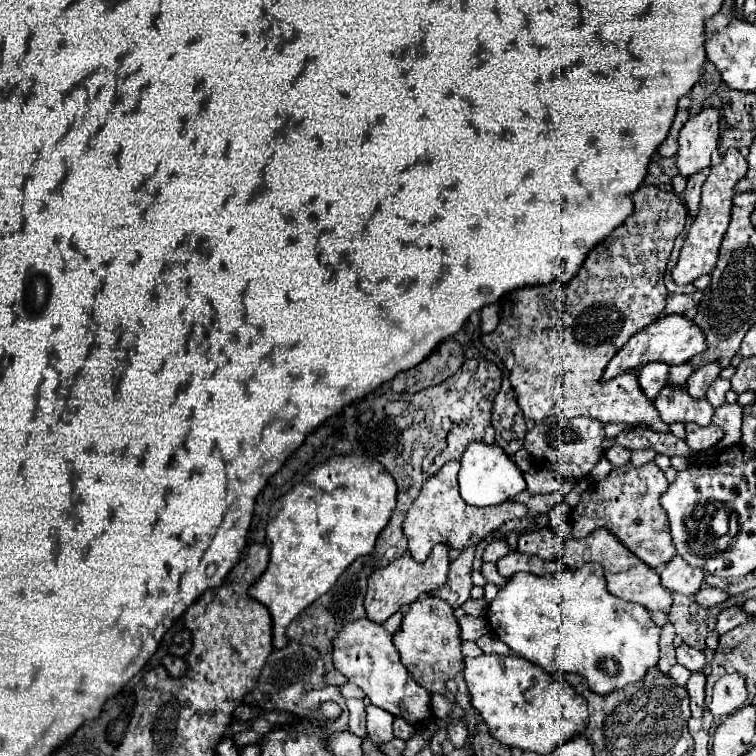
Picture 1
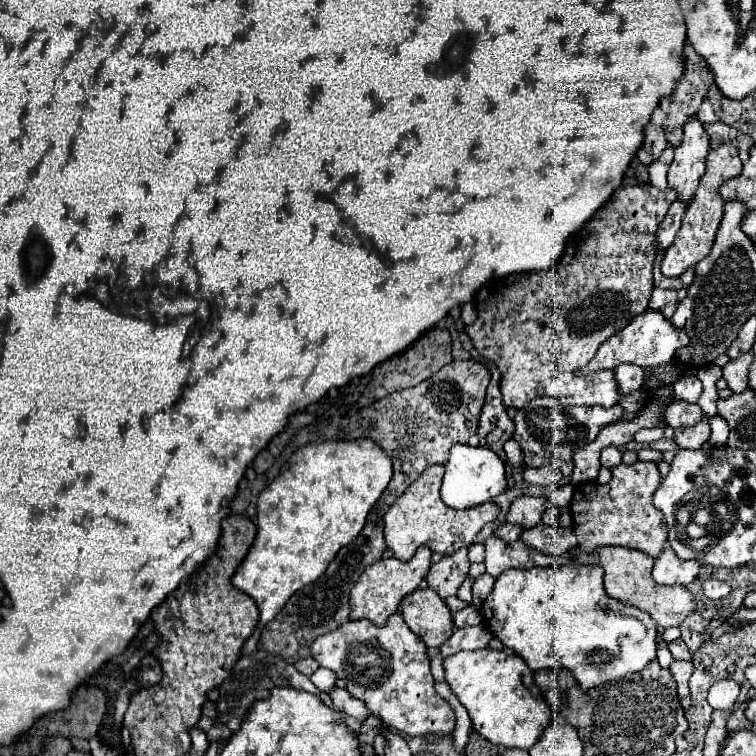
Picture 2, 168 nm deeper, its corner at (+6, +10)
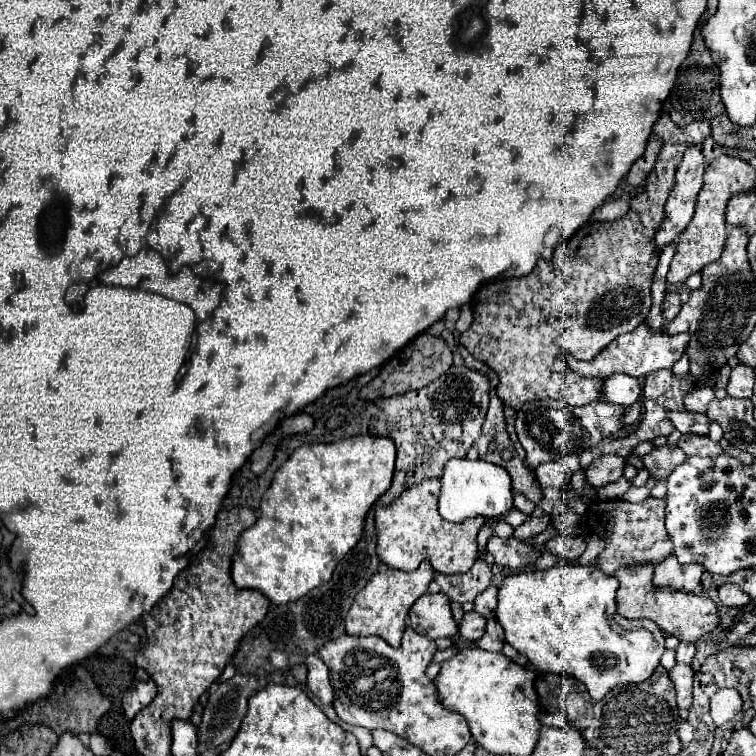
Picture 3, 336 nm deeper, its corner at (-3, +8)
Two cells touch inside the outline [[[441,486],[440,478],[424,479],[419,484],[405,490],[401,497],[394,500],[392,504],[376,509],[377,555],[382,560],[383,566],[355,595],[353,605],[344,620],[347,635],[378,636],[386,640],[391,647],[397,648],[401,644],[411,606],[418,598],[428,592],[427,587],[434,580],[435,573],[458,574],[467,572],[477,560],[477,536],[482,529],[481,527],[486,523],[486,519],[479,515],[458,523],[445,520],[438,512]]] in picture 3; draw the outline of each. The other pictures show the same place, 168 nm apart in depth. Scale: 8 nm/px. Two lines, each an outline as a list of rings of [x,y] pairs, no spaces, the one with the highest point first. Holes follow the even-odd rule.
[[[440,478],[424,479],[405,490],[392,504],[376,509],[377,555],[383,566],[412,572],[427,559],[431,567],[442,574],[471,569],[478,555],[477,536],[486,519],[479,515],[458,523],[445,520],[438,512],[441,486]]]
[[[427,559],[412,572],[382,566],[355,595],[353,605],[344,620],[347,635],[374,635],[386,640],[391,647],[400,646],[409,610],[418,598],[428,592],[427,587],[434,580],[435,573]]]

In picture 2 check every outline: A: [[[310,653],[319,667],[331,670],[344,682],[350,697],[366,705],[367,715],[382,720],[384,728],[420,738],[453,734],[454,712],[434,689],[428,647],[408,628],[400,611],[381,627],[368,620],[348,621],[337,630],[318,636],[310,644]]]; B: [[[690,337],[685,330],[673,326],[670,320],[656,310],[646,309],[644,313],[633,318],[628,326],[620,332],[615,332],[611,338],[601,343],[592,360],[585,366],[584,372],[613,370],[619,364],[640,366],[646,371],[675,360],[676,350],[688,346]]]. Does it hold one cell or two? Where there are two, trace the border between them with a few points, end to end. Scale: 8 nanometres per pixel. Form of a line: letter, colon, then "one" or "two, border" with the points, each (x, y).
A: one
B: one

